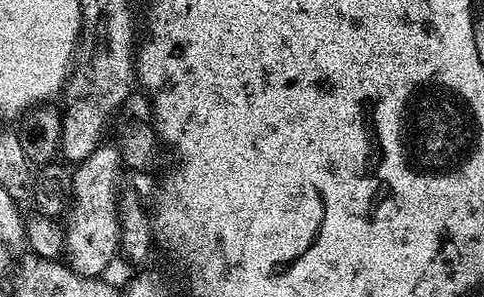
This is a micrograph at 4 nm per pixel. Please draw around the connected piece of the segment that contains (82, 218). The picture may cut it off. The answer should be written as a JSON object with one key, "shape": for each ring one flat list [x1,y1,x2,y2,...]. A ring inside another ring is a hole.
{"shape":[[103,144,98,147,96,152,92,152,92,156,88,156,73,171,71,180,71,188,69,193,74,196,69,199,68,213,65,215,64,221,65,231,65,249,64,258,70,269,75,270,80,276,85,278,98,278,110,266,110,261,114,257,119,257,119,222,116,211,116,193,114,194,114,185,118,182,118,170,120,171,120,155,113,145]]}

